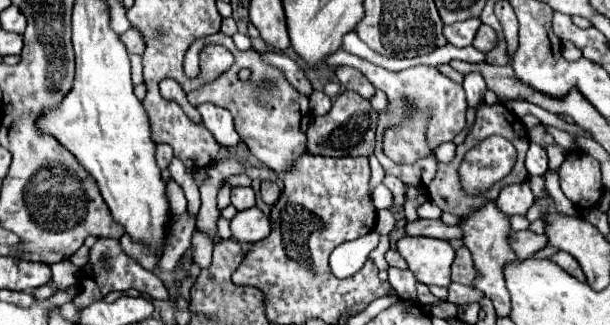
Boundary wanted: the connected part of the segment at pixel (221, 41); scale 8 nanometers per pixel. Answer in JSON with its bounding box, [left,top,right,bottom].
[183,33,312,173]

